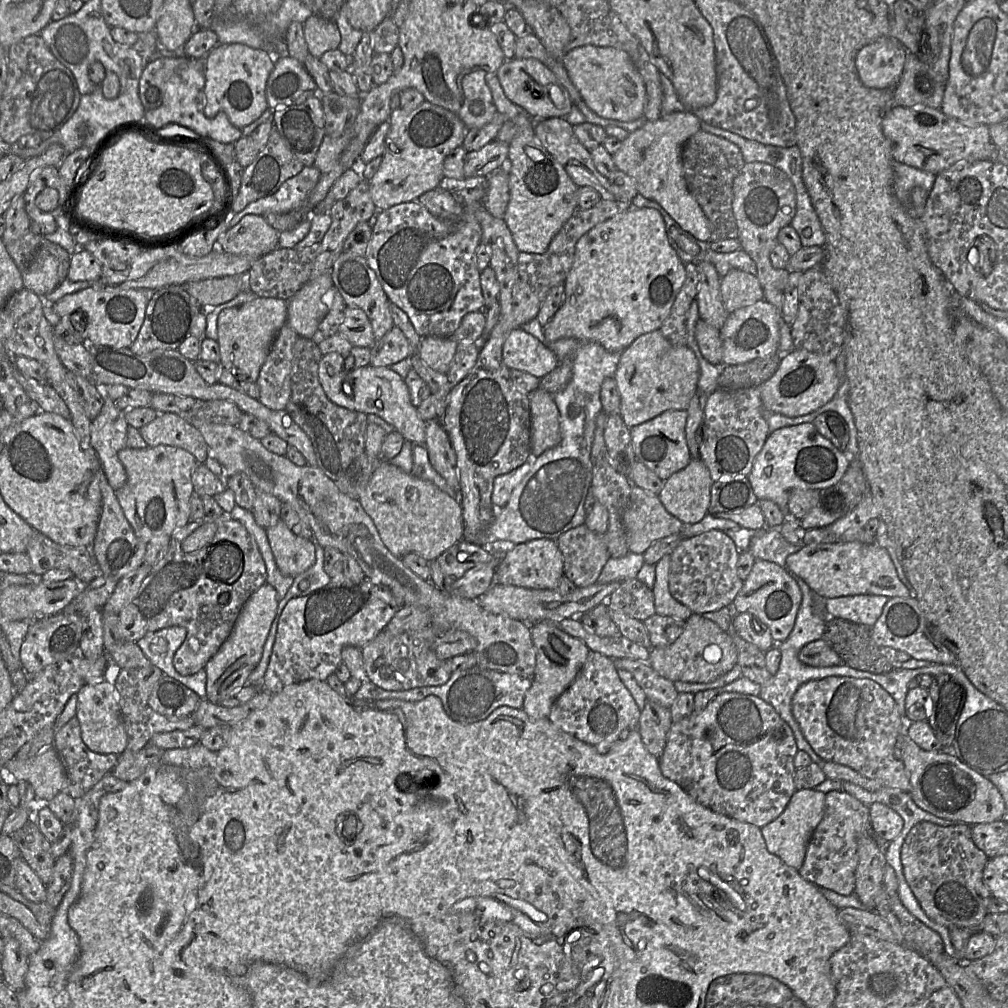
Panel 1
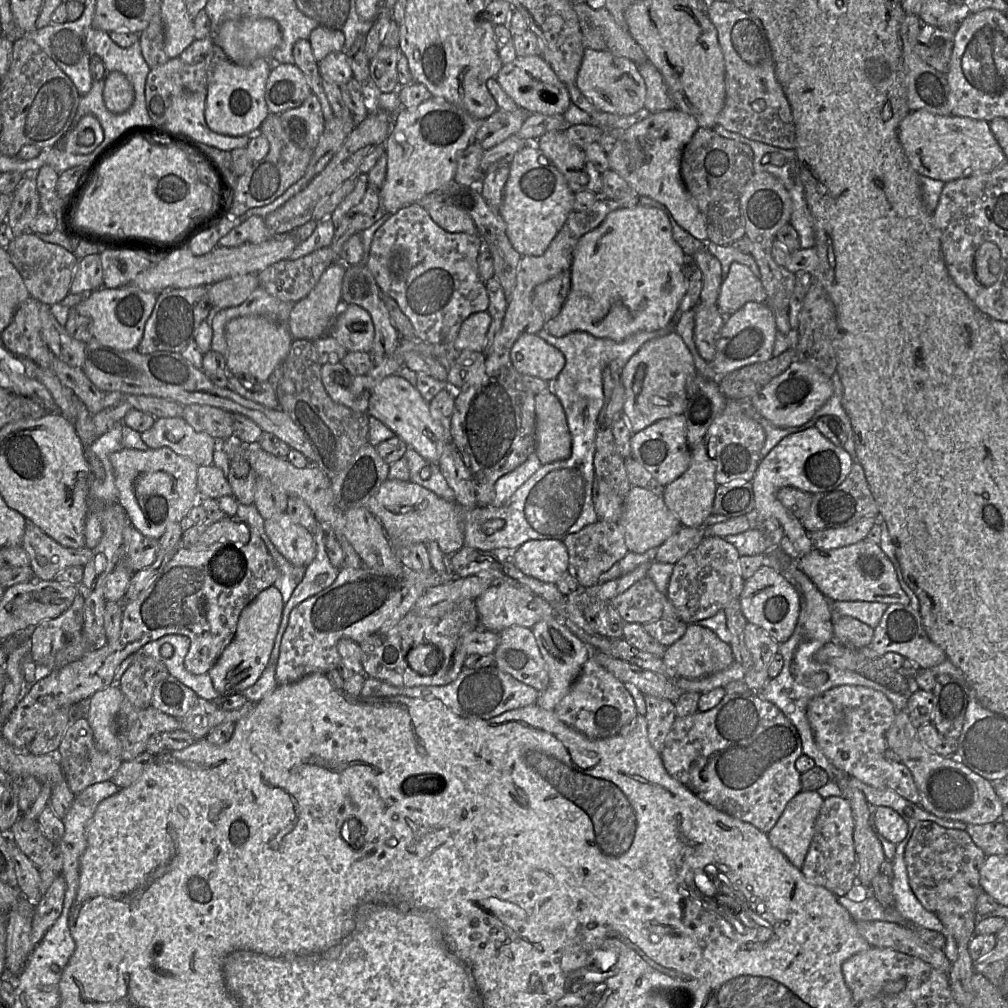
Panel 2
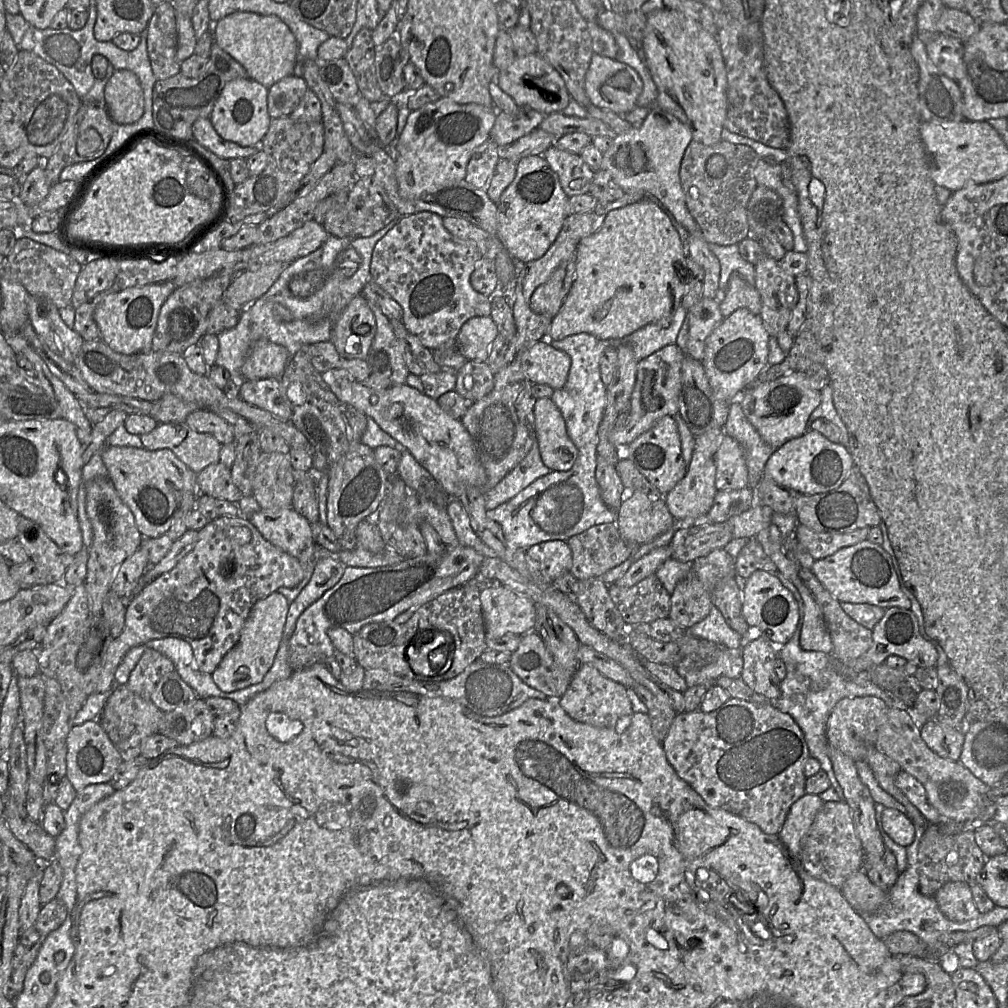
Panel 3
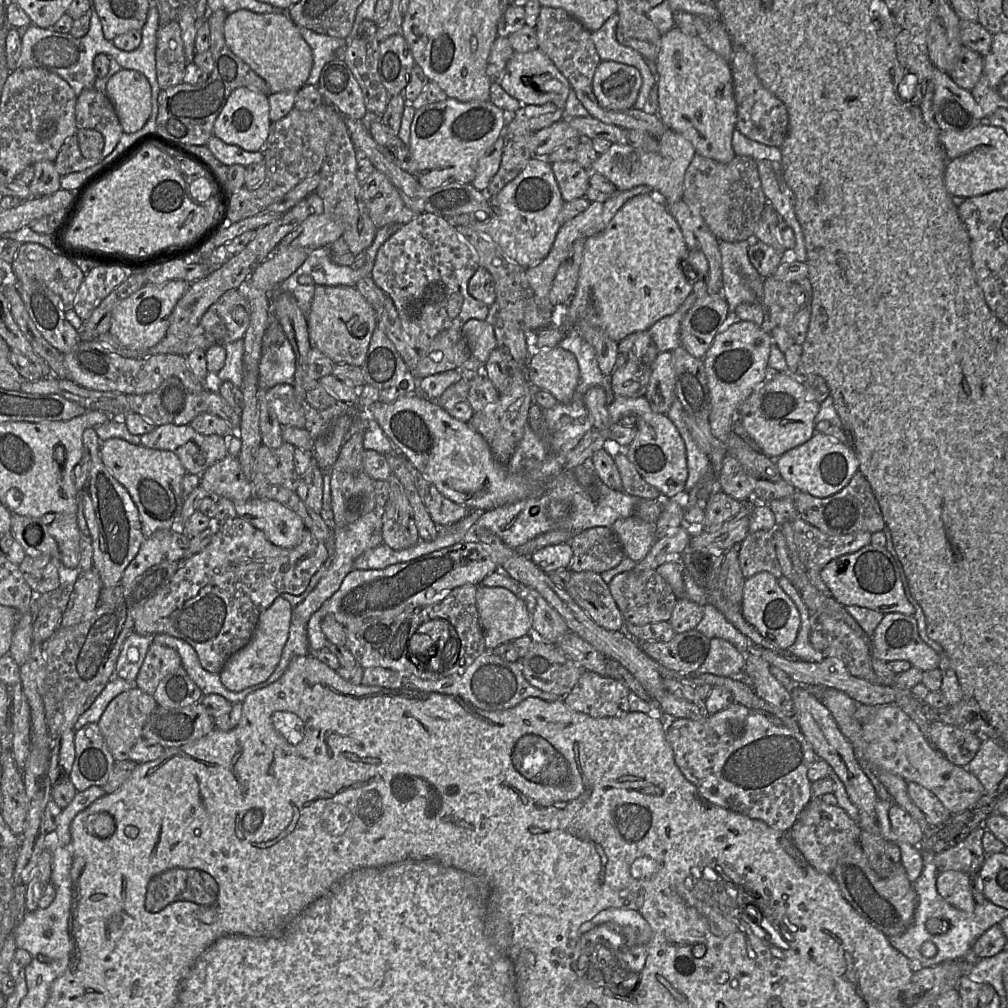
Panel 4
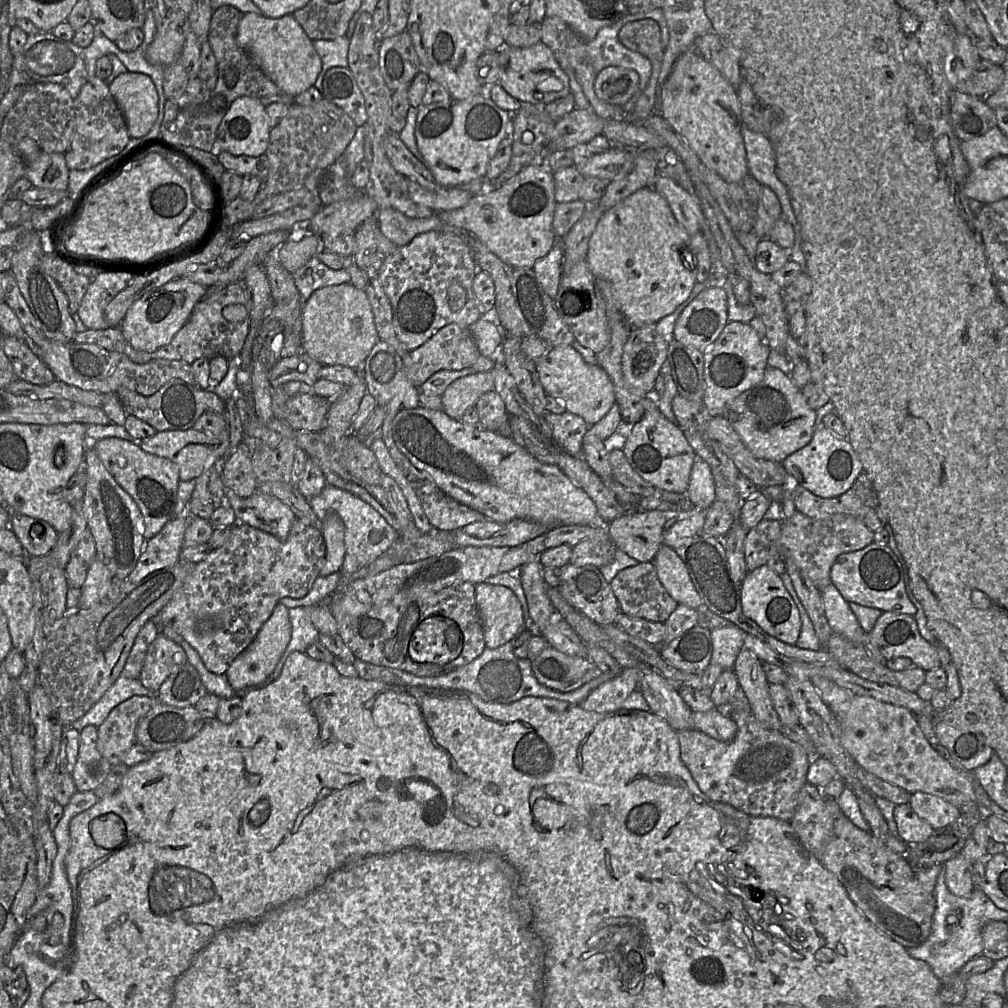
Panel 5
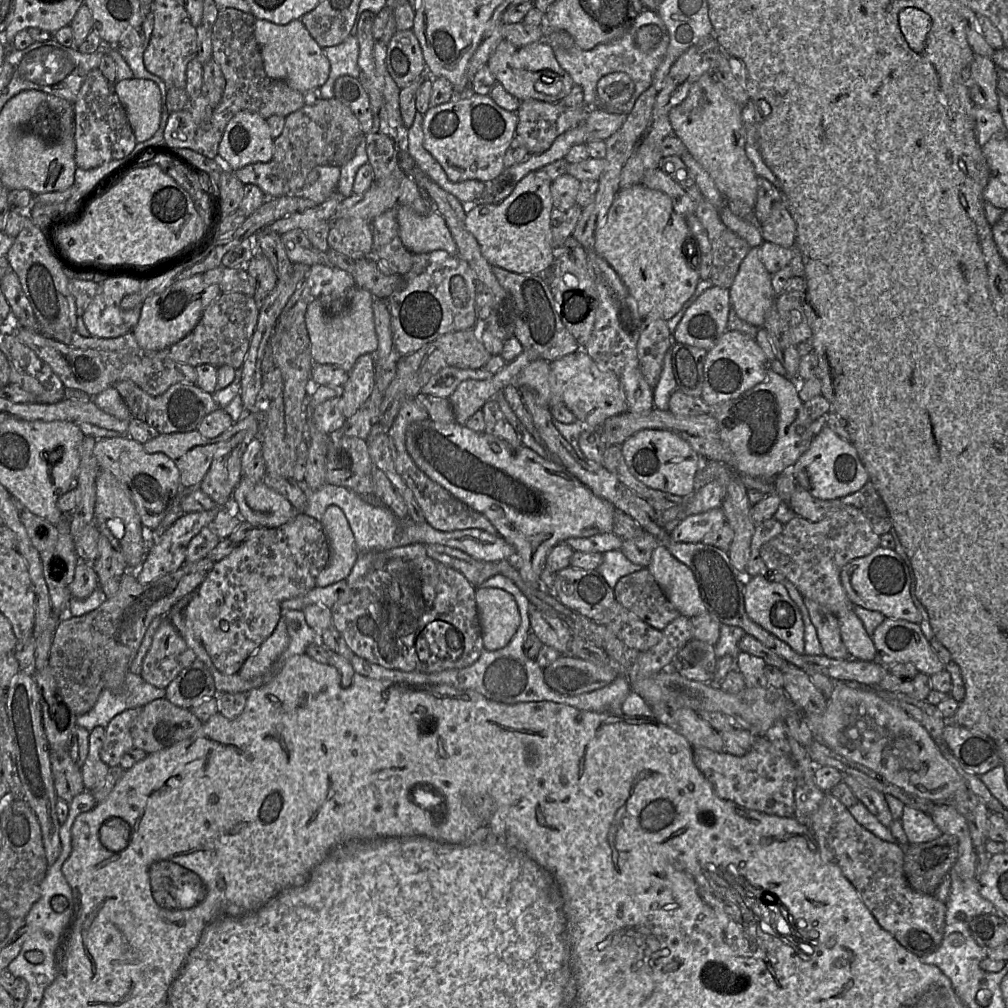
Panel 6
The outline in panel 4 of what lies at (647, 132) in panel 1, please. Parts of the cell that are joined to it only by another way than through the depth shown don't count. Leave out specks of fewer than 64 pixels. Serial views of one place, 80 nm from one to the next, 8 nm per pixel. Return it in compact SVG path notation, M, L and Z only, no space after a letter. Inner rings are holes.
M667 129L658 139L657 151L644 151L631 144L613 143L607 151L598 156L589 171L606 177L618 191L645 185L665 203L674 203L683 198L684 175L695 153L689 140L677 132Z

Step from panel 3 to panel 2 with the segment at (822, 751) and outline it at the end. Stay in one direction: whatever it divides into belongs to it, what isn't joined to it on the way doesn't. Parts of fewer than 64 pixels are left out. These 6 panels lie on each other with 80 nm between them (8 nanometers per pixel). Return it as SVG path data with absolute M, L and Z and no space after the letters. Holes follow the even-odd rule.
M778 570L780 573L795 589L799 597L800 609L797 623L792 635L789 639L779 644L778 653L782 656L783 666L780 673L769 680L769 682L758 692L758 696L772 704L776 705L784 715L793 723L796 729L799 732L803 753L815 762L816 766L823 768L828 774L829 781L835 780L835 770L837 770L819 749L809 721L807 719L806 710L807 705L811 699L814 697L823 694L825 691L842 685L853 685L853 686L864 686L876 691L882 692L894 705L896 711L906 711L908 693L901 694L893 692L886 687L866 678L865 676L849 671L839 669L835 666L829 664L818 663L814 660L815 652L822 647L822 643L819 641L804 641L803 640L803 624L805 620L805 609L806 601L804 594L798 584L798 582L793 578L793 576L786 570ZM817 673L826 673L828 679L822 685L816 687L808 687L803 684L803 679L810 677Z

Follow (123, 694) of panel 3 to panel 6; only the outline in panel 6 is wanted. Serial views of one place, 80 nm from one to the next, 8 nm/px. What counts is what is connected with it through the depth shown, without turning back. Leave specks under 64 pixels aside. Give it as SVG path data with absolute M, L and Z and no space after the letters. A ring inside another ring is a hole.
M130 708L117 714L105 727L100 756L109 767L120 764L122 756L134 747L132 726L142 708Z

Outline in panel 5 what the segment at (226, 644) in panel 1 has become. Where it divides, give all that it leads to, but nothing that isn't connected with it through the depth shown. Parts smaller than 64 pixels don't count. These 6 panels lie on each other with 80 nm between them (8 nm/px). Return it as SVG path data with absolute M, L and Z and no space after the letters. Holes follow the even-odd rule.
M278 603L271 616L263 624L252 643L240 653L230 664L225 675L235 690L241 690L249 686L256 686L268 681L274 672L281 656L291 639L291 623L289 609L282 603Z

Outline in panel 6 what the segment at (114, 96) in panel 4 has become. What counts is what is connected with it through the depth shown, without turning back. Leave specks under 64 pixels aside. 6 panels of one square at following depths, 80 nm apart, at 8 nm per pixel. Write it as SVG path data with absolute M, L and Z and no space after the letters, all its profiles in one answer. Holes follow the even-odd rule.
M131 78L118 81L114 90L123 105L138 143L152 138L161 119L161 93L149 79Z

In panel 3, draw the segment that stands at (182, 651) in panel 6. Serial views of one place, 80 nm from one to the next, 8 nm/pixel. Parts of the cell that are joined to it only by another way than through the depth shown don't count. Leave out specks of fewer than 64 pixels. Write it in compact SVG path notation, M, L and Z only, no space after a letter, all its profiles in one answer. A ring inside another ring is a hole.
M146 648L126 685L145 700L150 700L156 685L162 677L175 670L174 663L160 652Z

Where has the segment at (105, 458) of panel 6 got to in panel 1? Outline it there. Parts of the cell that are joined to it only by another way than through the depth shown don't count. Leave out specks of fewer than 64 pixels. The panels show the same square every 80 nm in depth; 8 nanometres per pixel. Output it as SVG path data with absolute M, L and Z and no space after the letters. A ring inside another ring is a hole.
M168 445L144 449L124 448L118 452L127 480L116 491L117 500L135 535L148 543L152 539L171 535L191 520L190 499L194 494L192 472L200 465L186 450Z

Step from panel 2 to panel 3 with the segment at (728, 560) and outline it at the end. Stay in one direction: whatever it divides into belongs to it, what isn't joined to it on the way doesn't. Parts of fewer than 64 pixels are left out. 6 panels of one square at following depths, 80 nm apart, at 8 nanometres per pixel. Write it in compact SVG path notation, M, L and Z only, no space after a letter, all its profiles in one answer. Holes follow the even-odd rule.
M724 548L715 549L709 554L695 559L691 563L691 573L679 581L670 594L669 618L687 629L703 620L712 607L712 591L724 578L736 577L735 558Z

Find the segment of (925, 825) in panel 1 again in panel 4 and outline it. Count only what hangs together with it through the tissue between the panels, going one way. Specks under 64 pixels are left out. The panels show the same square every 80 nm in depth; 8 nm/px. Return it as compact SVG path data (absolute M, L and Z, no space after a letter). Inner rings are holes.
M980 826L956 846L934 854L933 862L938 871L955 870L976 875L987 857L982 846L985 830L984 826Z

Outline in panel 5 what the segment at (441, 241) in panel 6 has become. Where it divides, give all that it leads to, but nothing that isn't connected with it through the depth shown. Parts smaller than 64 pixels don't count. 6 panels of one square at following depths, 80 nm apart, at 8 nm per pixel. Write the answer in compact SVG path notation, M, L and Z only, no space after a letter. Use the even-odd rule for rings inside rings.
M384 208L379 209L376 218L383 235L399 247L409 244L419 234L441 231L446 227L438 213L433 213L427 218L415 219L393 208Z

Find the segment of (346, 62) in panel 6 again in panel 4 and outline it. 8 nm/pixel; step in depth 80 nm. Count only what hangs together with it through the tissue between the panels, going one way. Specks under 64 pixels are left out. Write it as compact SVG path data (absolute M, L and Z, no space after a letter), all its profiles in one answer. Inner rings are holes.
M297 26L304 40L309 44L313 54L313 66L307 84L317 86L323 67L336 59L336 51L347 47L346 40L325 34L319 34L306 27Z

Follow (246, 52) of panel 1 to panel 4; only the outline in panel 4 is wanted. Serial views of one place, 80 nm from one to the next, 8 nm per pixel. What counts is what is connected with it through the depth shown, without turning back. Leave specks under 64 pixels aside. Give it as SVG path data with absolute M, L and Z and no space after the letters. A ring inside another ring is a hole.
M246 87L236 88L214 123L213 135L226 144L238 146L245 151L260 152L269 135L269 111L269 99L266 94Z

